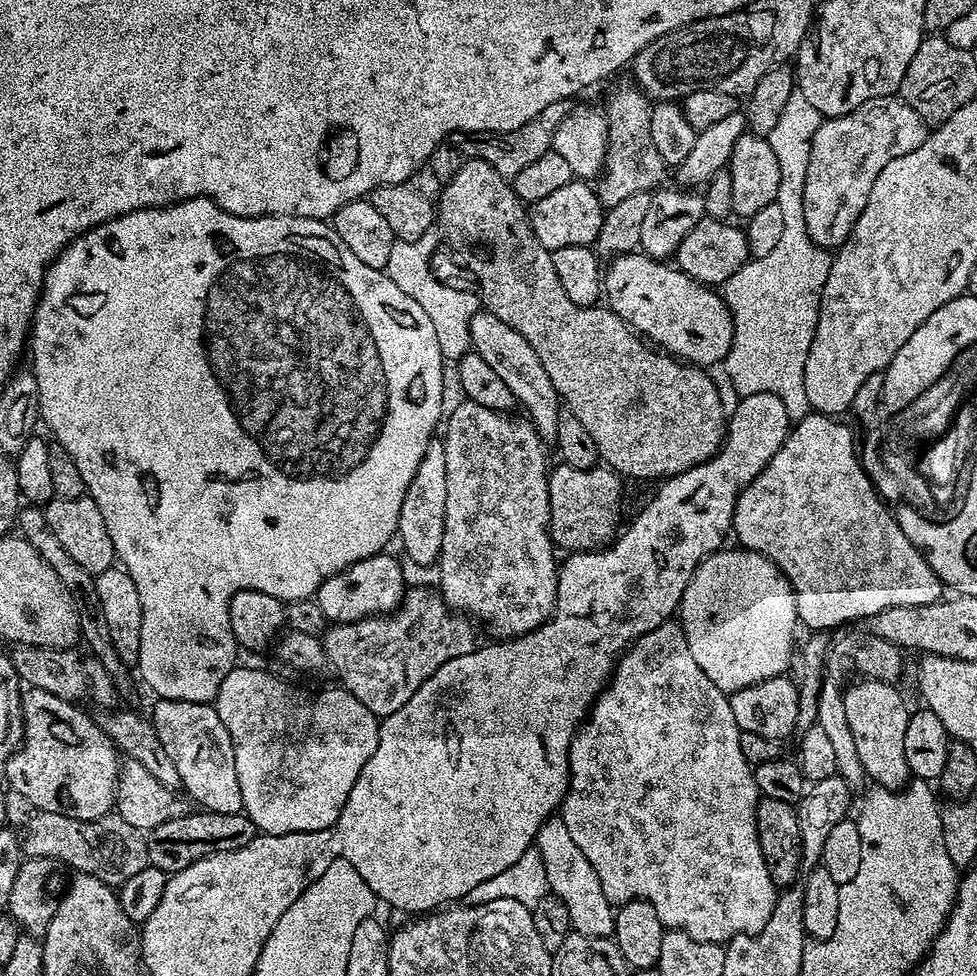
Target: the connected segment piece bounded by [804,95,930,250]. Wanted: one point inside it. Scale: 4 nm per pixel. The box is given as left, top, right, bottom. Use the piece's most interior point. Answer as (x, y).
(848, 151)

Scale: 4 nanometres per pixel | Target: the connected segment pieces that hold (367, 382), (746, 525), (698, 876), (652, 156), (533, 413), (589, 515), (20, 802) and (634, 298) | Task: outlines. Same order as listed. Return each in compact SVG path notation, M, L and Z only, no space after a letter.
M205 196L182 200L166 208L143 208L134 210L130 214L122 214L118 218L94 226L89 232L83 232L68 247L63 248L44 275L40 301L36 303L36 312L32 315L30 356L31 352L30 369L37 378L37 402L40 403L40 420L43 427L48 427L52 431L51 439L61 444L66 454L70 454L70 458L74 458L74 463L82 474L87 495L91 496L98 510L102 510L102 518L106 522L106 534L110 534L110 542L116 551L116 560L122 565L124 571L130 574L130 578L134 578L134 586L138 586L138 602L142 602L142 630L136 660L139 679L145 689L148 687L153 692L153 697L178 702L212 704L222 686L222 678L226 678L226 674L230 674L230 670L237 663L238 645L232 639L228 617L230 598L236 592L241 592L245 588L270 594L285 602L306 600L315 597L318 586L322 586L326 578L330 578L336 572L348 568L362 558L375 556L377 552L385 551L389 547L388 539L391 536L393 539L397 535L396 527L402 510L402 498L406 498L406 490L414 478L414 470L418 470L418 462L422 462L426 454L426 446L434 439L435 432L432 431L435 430L439 420L441 423L440 407L446 403L446 397L443 394L443 370L446 359L439 349L438 337L429 315L422 310L418 302L414 302L401 287L394 284L386 271L366 266L366 262L358 262L358 258L354 258L354 253L346 247L346 242L338 238L336 229L331 223L301 216L235 216L222 210Z
M809 414L795 421L778 454L740 491L732 519L739 547L760 552L780 567L792 587L797 621L812 632L840 630L851 625L851 620L863 621L894 606L934 604L946 592L923 551L902 534L902 526L877 492L873 477L864 473L856 457L851 430L840 422L823 414Z
M669 622L642 634L615 661L614 671L604 691L592 703L572 740L568 755L568 793L558 809L560 819L566 822L566 830L570 830L570 838L574 838L578 850L582 850L590 866L594 866L598 882L602 882L602 894L606 894L610 903L619 906L631 900L650 902L650 906L658 910L658 918L665 929L679 930L698 942L711 944L724 944L743 932L757 932L770 922L778 889L770 878L770 870L766 870L766 858L762 858L762 846L758 842L756 807L761 795L753 765L748 764L746 754L742 754L740 734L741 730L734 722L734 710L730 710L729 693L718 690L718 686L702 674L698 662L694 662L694 654L690 654L686 634L679 623Z
M631 87L616 88L608 96L608 153L604 159L602 179L596 188L596 196L605 209L622 202L622 198L630 198L630 194L659 189L665 183L664 175L670 172L669 165L664 163L662 154L658 154L654 137L650 134L653 101L639 87Z
M486 310L474 314L469 332L472 340L471 347L498 374L498 378L502 378L506 386L510 388L515 403L528 411L527 419L536 429L541 440L555 441L562 401L554 390L554 382L550 382L546 370L542 370L542 362L538 362L538 354L534 354L530 342L526 342L526 338L522 338L522 334L518 334L518 330L506 326L506 322L502 322L502 318L494 318L494 314L490 314Z
M563 462L557 465L548 473L548 533L552 535L553 545L557 549L568 548L564 550L596 550L607 545L621 527L620 503L624 500L625 481L619 472L607 466L575 468Z
M9 791L6 795L7 827L11 828L16 841L20 844L21 853L25 857L45 856L59 862L61 865L76 868L77 873L85 876L93 876L103 884L119 886L126 882L126 878L134 878L138 870L149 867L148 863L148 838L141 829L130 826L121 816L109 814L97 820L79 820L70 818L66 814L54 814L50 810L42 810L34 806L22 794Z
M643 250L623 252L621 256L613 256L607 261L606 271L602 276L602 292L606 297L607 307L617 312L641 337L687 363L697 366L719 365L730 350L734 338L734 322L732 311L723 295L715 287L690 278L671 263L656 260Z

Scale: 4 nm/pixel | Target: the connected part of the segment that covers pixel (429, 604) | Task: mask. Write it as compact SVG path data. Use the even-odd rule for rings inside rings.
M409 587L400 607L383 616L367 616L364 620L355 620L353 624L332 624L322 636L324 660L336 667L339 687L354 694L354 698L358 698L366 710L383 718L394 714L394 710L402 710L410 694L414 694L414 690L418 690L418 686L422 686L422 682L426 682L426 678L430 678L438 666L450 662L450 658L476 651L478 641L472 627L473 621L449 608L439 591Z

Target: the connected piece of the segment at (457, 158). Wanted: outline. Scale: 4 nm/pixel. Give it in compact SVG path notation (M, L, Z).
M567 100L554 102L554 106L546 106L540 116L535 116L526 126L518 126L518 130L510 130L503 134L499 132L458 132L455 136L449 136L443 144L434 150L434 154L427 162L427 167L432 168L434 175L440 182L447 182L455 172L463 166L466 160L485 160L490 166L498 170L498 174L505 178L511 178L530 166L542 154L552 151L554 134L558 126L567 118L570 111L570 104Z

